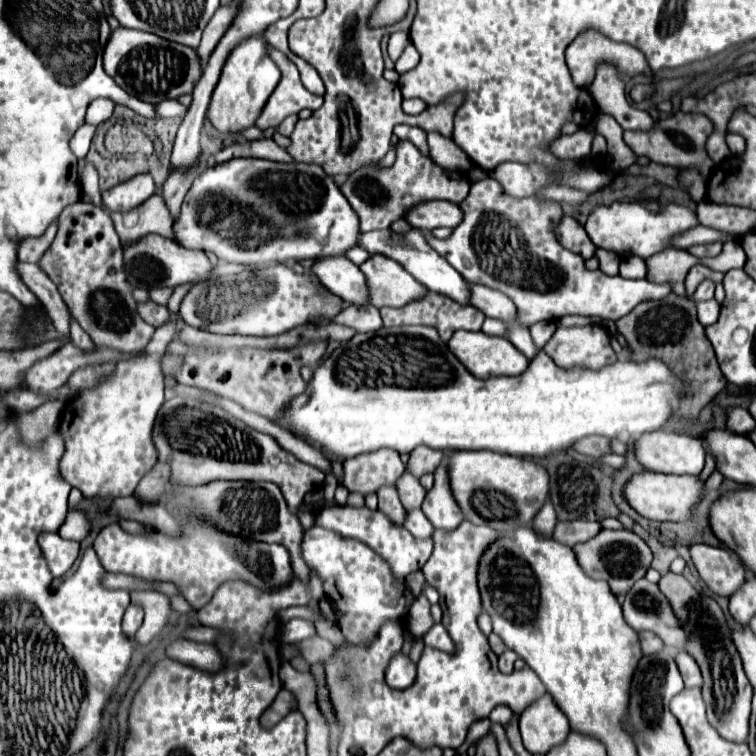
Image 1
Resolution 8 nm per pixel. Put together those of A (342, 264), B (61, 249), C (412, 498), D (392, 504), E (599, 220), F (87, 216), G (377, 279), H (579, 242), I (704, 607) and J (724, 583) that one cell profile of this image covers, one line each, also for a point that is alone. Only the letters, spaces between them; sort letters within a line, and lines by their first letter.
A
B F
C
D
E
G
H
I
J

